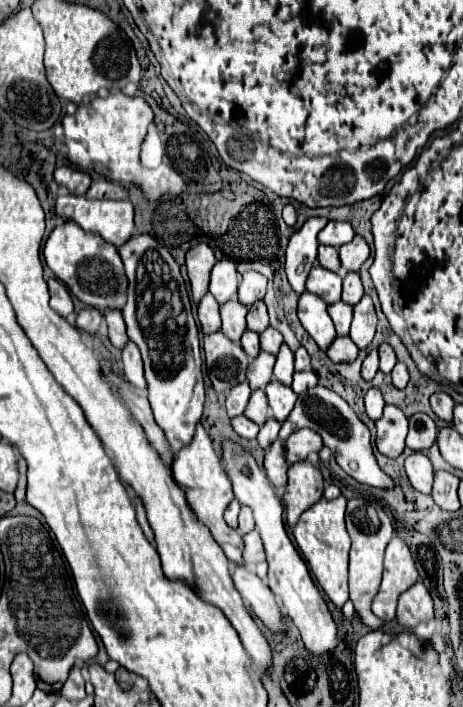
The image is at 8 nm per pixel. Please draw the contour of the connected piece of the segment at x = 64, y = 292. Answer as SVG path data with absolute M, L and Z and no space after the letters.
M56 278L48 280L48 288L50 288L50 306L62 316L72 314L74 306L72 306L72 296L70 296L68 288Z

